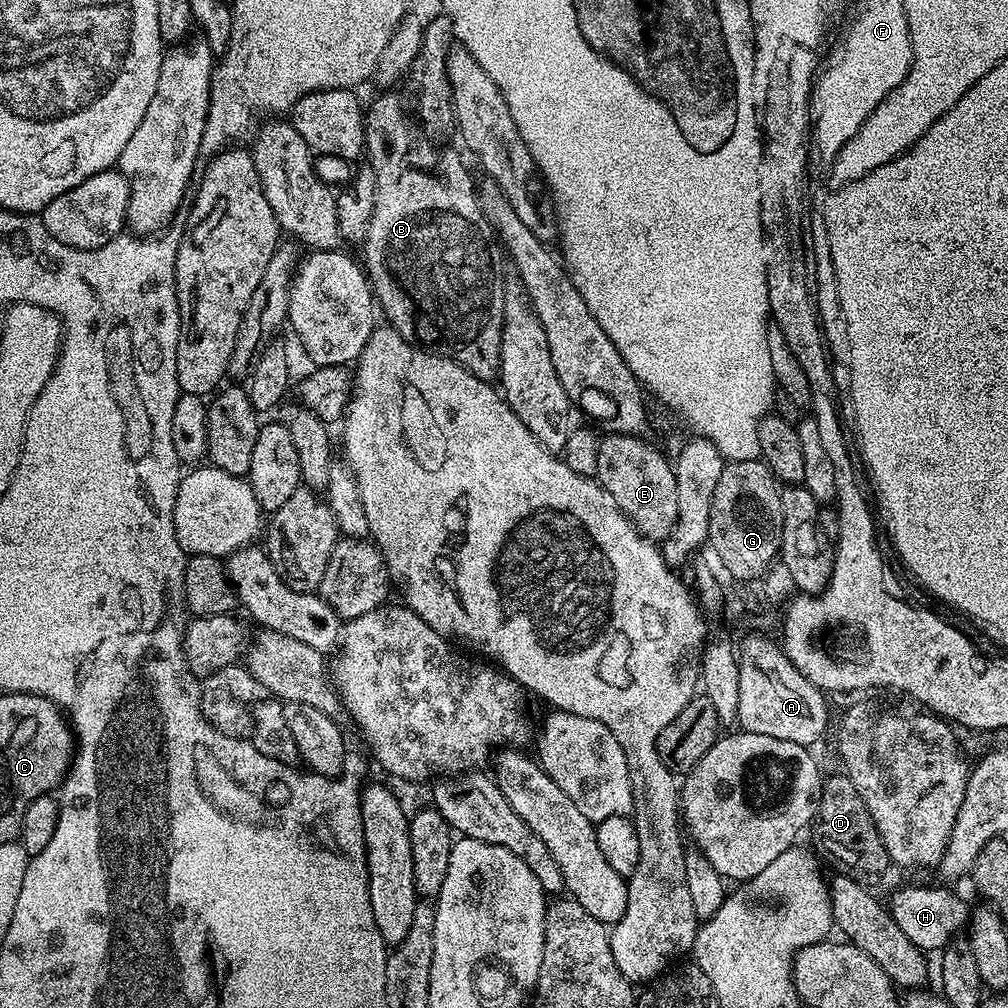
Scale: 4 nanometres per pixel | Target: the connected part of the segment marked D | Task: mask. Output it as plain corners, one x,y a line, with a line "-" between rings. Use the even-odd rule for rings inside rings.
843,774
829,776
820,785
820,801
816,811
814,829
820,848
832,859
835,871
841,876
865,886
872,883
890,868
888,851
866,810
866,802
854,790
854,782

